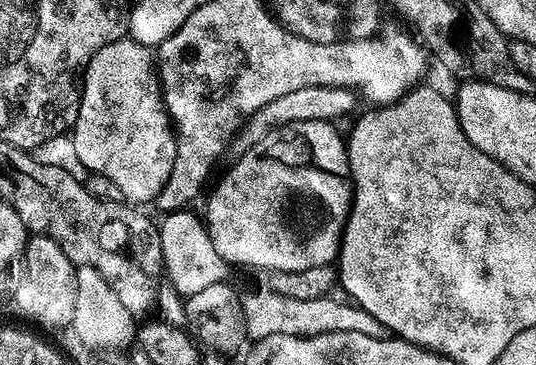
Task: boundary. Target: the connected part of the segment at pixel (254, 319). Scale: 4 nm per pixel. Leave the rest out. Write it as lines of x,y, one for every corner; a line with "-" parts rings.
249,293
242,296
246,336
250,340
266,338
267,335
287,334
300,337
327,334
331,331
359,331
373,339
389,337
390,331
379,319
367,314
352,302
335,299
334,296
320,297
319,299
294,299
281,296
278,293

